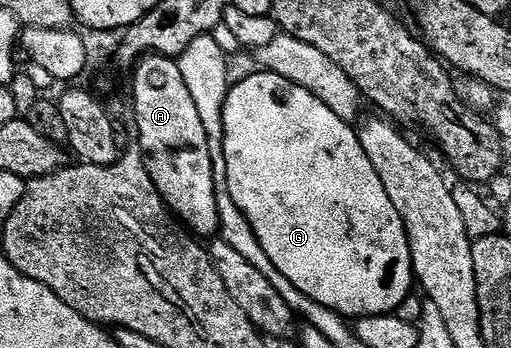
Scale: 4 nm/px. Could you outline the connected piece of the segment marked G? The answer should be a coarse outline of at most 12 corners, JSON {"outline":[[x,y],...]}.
{"outline":[[290,79],[224,104],[230,196],[345,319],[395,313],[410,243],[353,126]]}

